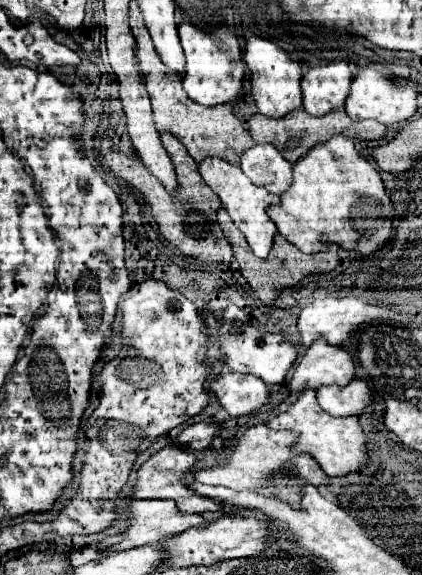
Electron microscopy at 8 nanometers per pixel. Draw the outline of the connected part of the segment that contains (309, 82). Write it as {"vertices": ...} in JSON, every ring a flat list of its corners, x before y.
{"vertices":[[324,61,312,65,302,77,302,107,310,115,342,109,350,91,352,73,346,61]]}

